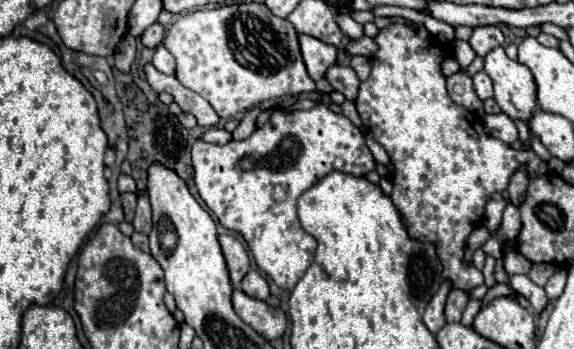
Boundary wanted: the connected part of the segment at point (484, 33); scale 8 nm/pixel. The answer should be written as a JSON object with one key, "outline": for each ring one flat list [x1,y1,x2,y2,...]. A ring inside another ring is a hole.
{"outline":[[475,27,473,37,469,39,469,45,481,57,485,57,495,47,503,47,503,43,505,43,505,37,499,27]]}

